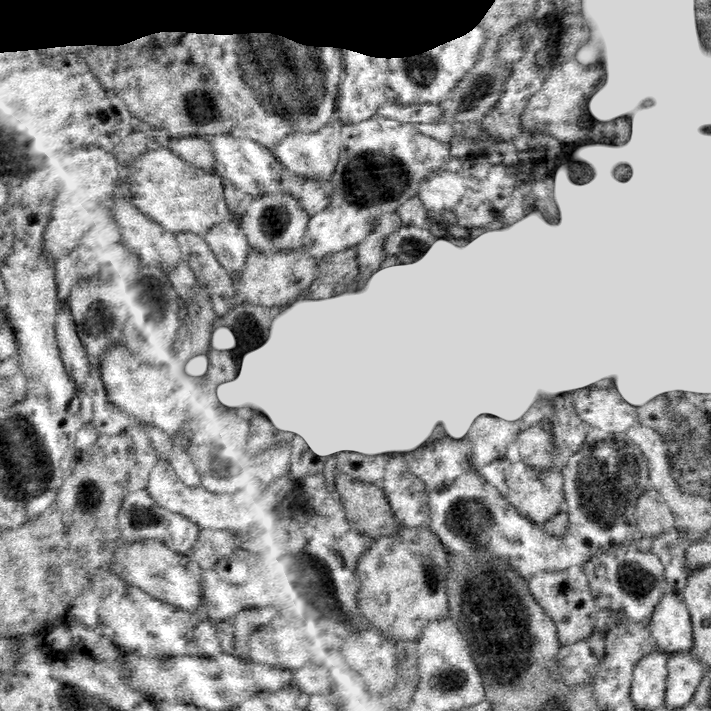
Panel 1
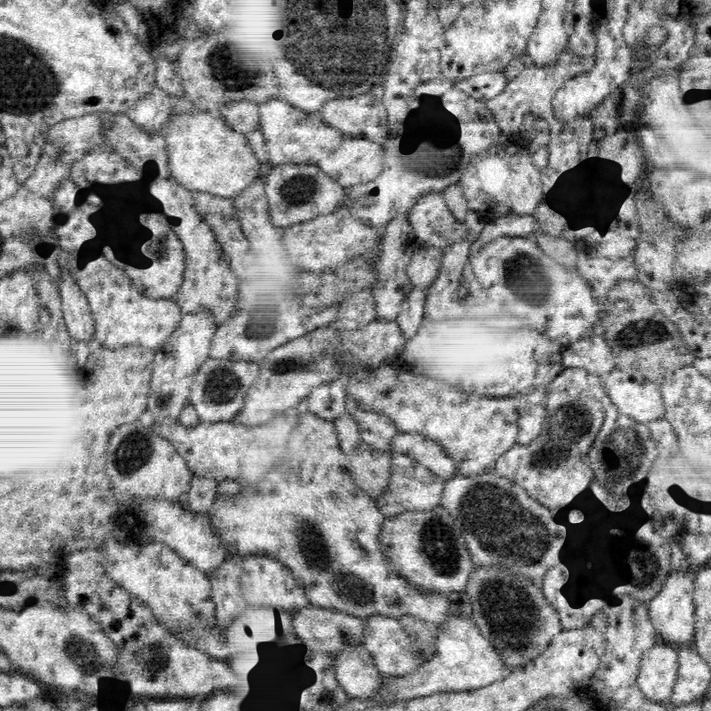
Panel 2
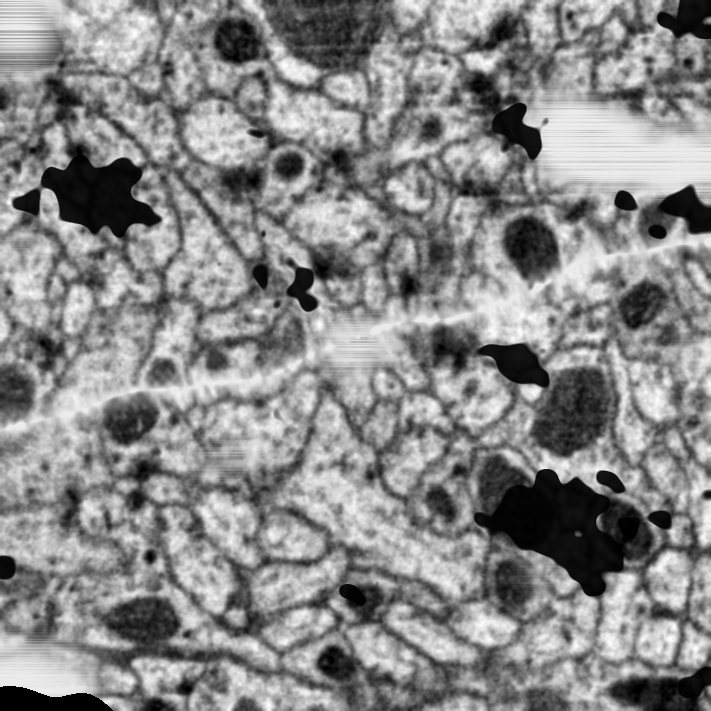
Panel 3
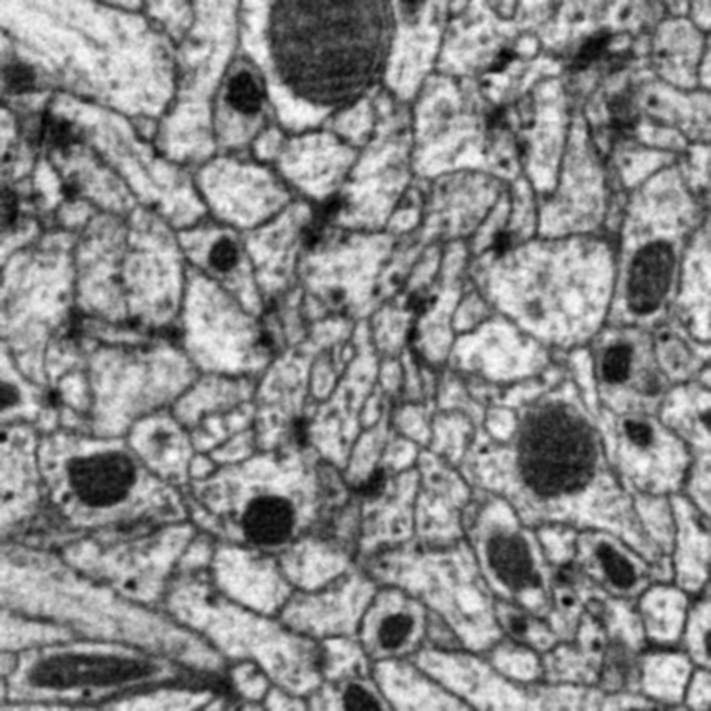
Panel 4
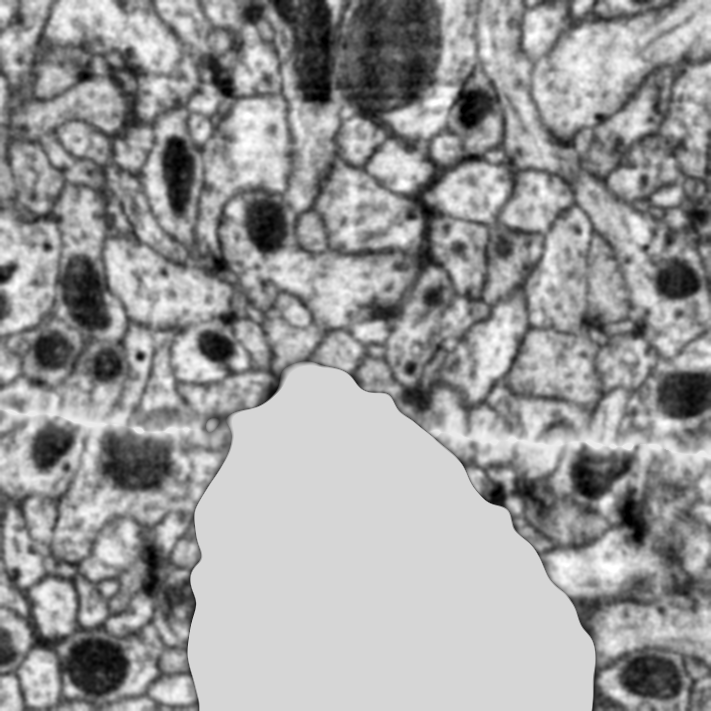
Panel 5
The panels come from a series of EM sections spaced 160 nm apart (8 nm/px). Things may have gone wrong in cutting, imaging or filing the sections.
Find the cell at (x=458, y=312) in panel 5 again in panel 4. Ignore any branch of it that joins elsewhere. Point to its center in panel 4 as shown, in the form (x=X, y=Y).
(x=324, y=379)

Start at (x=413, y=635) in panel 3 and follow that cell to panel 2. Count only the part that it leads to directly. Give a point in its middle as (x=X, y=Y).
(x=385, y=640)

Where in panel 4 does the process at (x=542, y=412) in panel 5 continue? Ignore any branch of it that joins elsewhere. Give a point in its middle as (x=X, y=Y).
(x=212, y=393)

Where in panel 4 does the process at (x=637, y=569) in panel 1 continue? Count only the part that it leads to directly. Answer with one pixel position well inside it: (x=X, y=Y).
(x=605, y=558)

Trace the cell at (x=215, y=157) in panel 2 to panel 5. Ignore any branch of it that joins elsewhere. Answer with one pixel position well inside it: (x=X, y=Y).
(x=473, y=194)

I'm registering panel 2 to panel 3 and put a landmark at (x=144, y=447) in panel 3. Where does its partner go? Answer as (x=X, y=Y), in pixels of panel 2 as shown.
(x=131, y=486)

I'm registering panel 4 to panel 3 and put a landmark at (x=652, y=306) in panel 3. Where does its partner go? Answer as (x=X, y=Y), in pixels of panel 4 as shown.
(x=638, y=354)

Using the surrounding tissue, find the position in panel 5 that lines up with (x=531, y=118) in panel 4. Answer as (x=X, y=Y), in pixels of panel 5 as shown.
(x=188, y=139)

